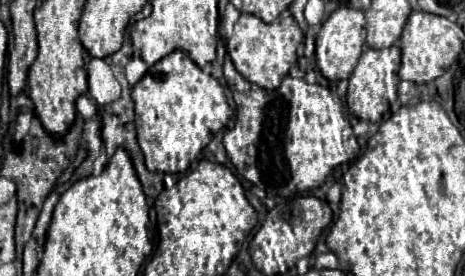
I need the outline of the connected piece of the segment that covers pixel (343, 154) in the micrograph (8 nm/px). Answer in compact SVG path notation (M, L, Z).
M228 60L224 62L224 76L228 88L232 90L232 98L236 102L236 122L232 130L224 132L224 148L228 158L232 160L236 172L252 182L254 186L266 190L274 196L296 196L308 190L314 190L324 184L326 176L342 162L350 162L360 154L360 146L352 132L348 114L344 112L342 100L326 86L308 84L304 78L286 76L278 90L264 90L248 80L244 80L234 64Z

